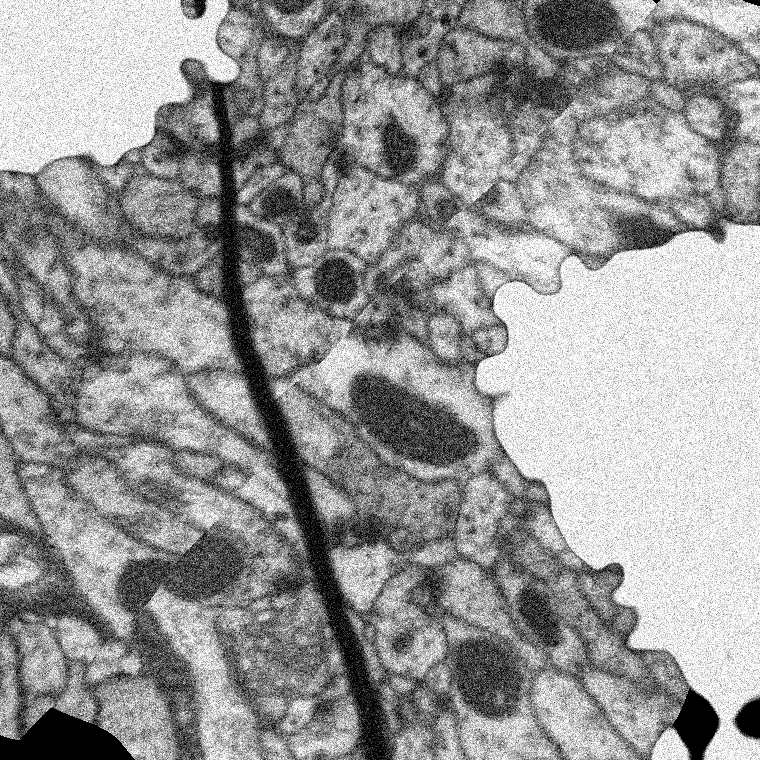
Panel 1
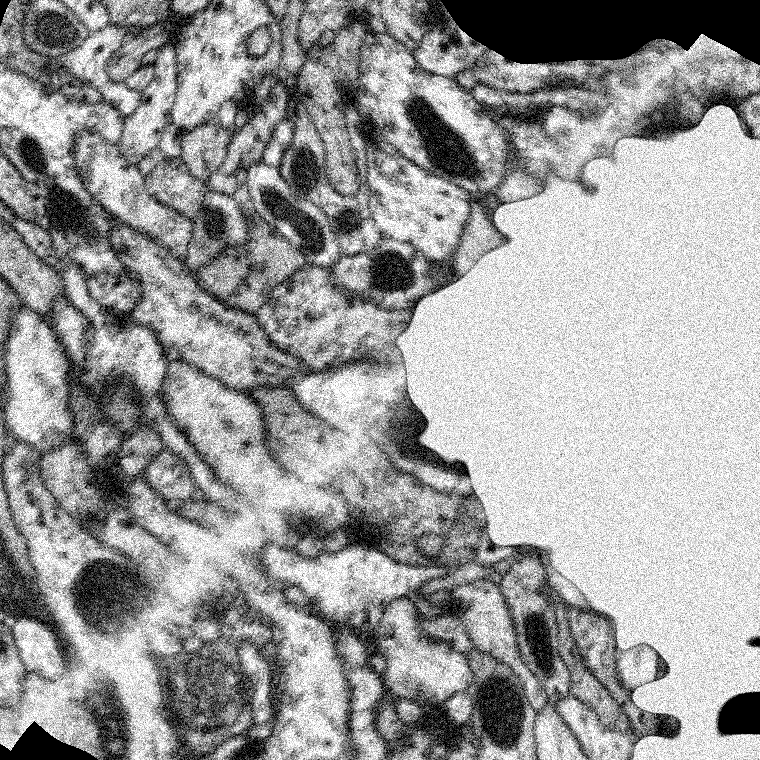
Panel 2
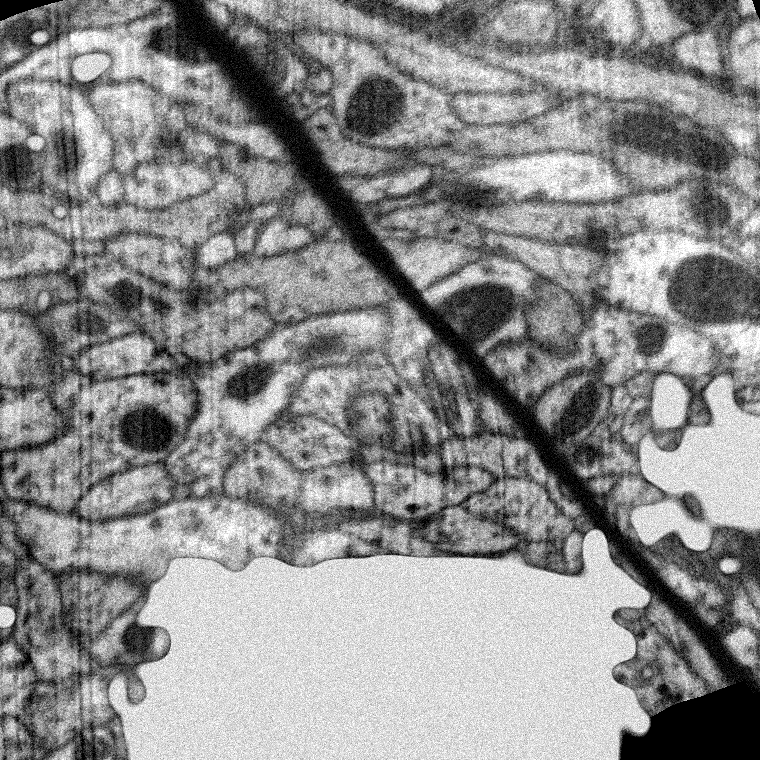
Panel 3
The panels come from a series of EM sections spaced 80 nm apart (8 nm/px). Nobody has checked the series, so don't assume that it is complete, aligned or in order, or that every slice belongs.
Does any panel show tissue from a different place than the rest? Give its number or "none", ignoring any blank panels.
none

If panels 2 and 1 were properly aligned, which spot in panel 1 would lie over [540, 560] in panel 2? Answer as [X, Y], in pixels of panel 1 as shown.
[526, 533]

